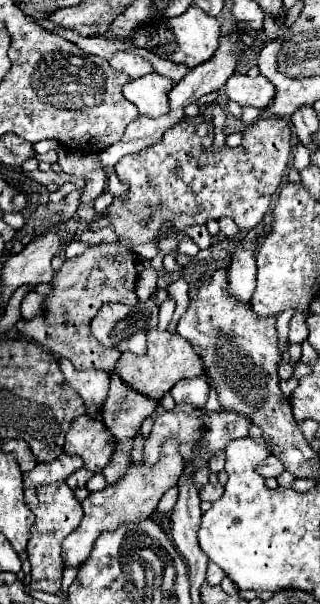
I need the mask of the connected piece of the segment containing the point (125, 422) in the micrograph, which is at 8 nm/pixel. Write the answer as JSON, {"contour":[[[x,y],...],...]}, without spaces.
{"contour":[[[109,371],[109,395],[103,403],[101,409],[101,421],[103,425],[109,429],[109,433],[113,435],[113,443],[115,443],[115,451],[111,455],[111,461],[107,463],[107,467],[101,471],[107,479],[107,483],[115,483],[115,479],[119,479],[127,465],[129,465],[129,451],[133,449],[133,439],[141,427],[141,423],[151,417],[151,413],[157,407],[157,399],[147,399],[147,395],[139,395],[139,391],[131,391],[131,387],[127,387],[127,383],[123,383],[123,379],[119,379],[113,371]]]}

